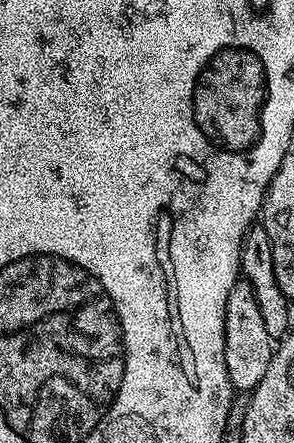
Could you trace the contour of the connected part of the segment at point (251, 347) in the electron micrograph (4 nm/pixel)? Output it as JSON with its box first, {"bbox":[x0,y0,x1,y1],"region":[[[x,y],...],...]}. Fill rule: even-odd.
{"bbox":[224,280,275,392],"region":[[[245,280],[232,284],[232,292],[228,292],[228,308],[224,308],[224,364],[235,391],[249,392],[258,387],[260,380],[264,380],[264,372],[268,372],[268,364],[272,364],[275,349],[275,339],[270,338],[268,328],[264,328],[252,284]]]}

